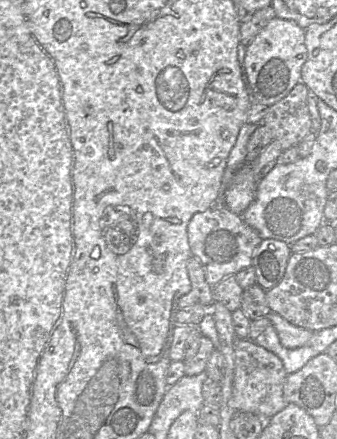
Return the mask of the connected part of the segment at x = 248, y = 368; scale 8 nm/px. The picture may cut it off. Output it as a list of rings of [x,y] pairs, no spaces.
[[[238,338],[234,343],[235,373],[229,406],[235,412],[251,412],[269,419],[288,403],[283,387],[288,373],[281,359],[250,338]]]

